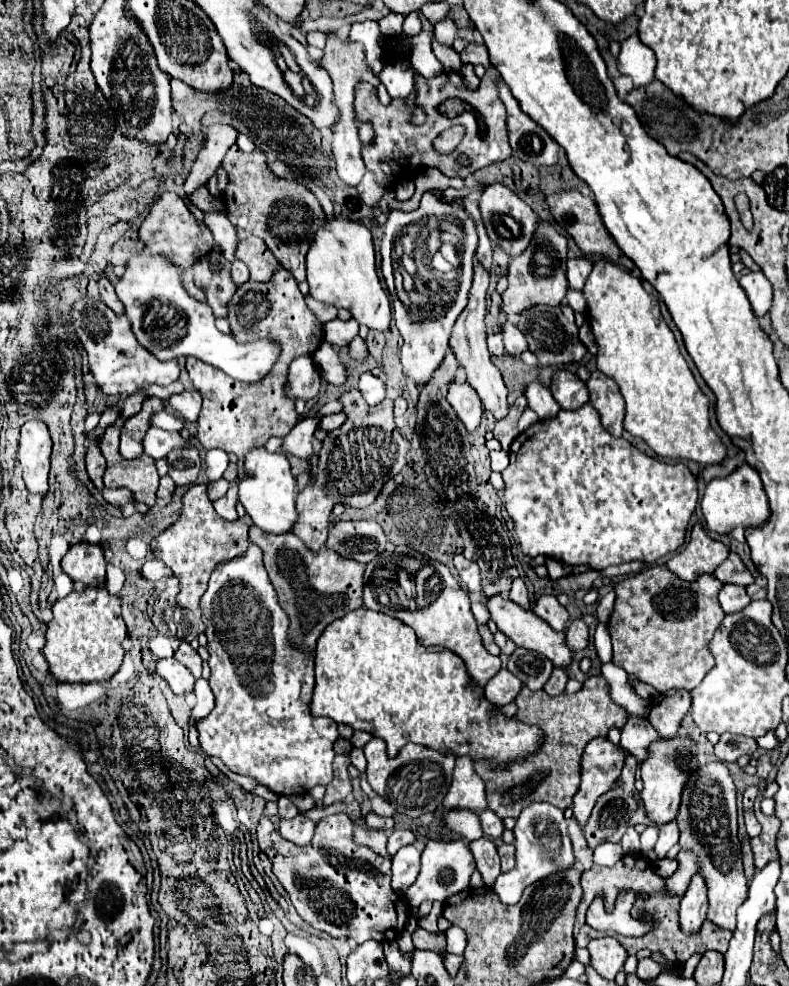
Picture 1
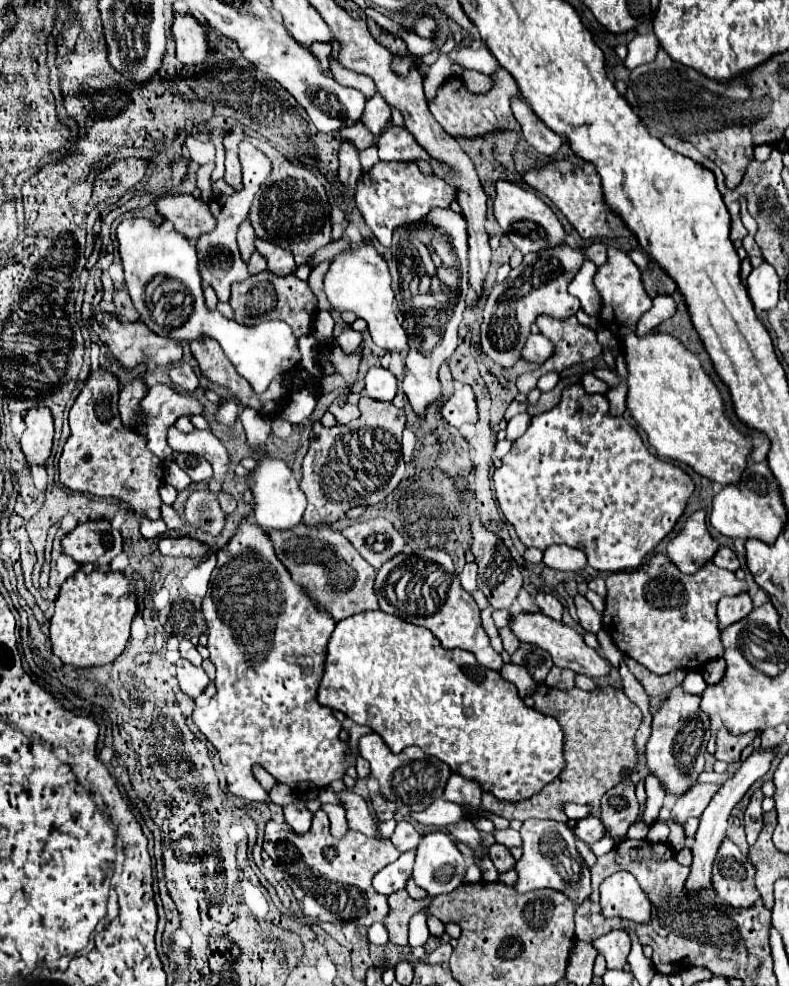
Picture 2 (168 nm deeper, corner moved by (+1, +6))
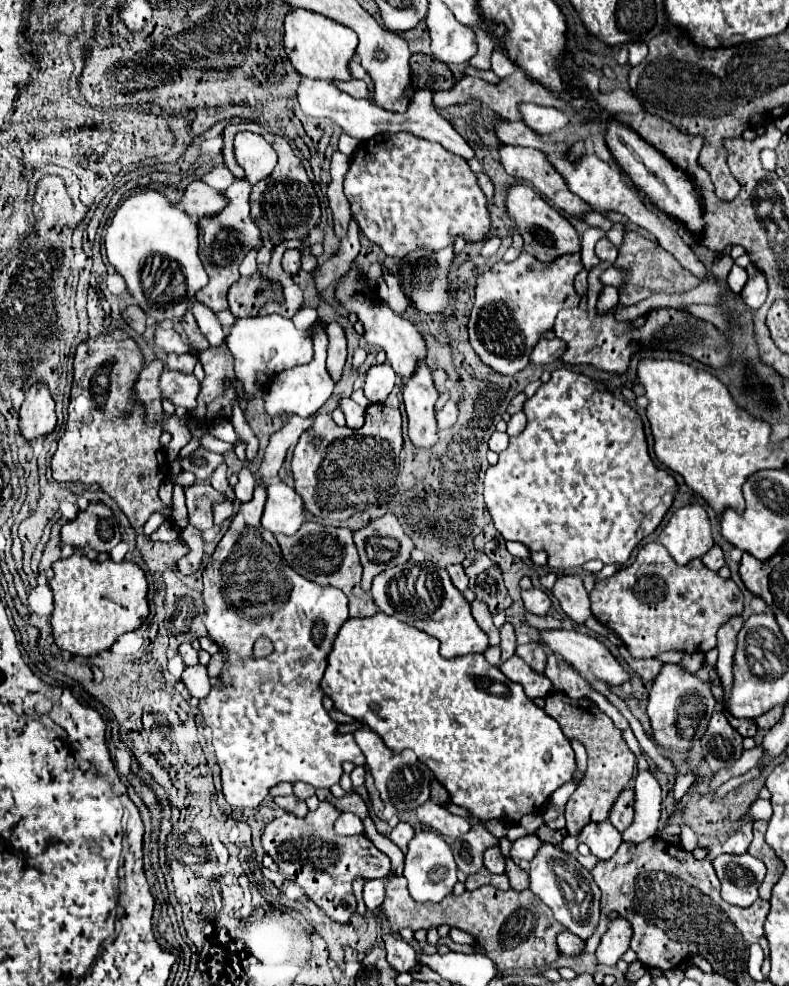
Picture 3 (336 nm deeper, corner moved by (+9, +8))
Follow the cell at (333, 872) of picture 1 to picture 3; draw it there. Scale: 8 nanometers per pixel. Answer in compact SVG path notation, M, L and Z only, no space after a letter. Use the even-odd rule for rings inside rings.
M327 801L319 803L315 811L309 811L305 819L285 813L265 827L261 843L265 853L277 863L279 871L289 875L289 879L295 881L307 893L307 897L325 911L325 915L329 915L333 921L347 923L349 915L357 911L357 897L353 893L355 877L363 877L367 881L371 877L389 875L391 861L363 835L337 837L333 833L333 821L337 817L339 811ZM333 851L339 851L335 863Z

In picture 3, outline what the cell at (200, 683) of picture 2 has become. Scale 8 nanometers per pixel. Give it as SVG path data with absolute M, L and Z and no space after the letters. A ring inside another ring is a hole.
M193 665L193 667L185 667L181 681L185 683L187 691L191 693L191 697L203 699L207 697L207 693L211 691L209 685L209 677L207 677L207 669L203 665Z

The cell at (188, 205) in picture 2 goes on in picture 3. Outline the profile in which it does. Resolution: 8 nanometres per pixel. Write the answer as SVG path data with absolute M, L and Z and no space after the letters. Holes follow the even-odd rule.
M193 181L187 185L179 205L185 213L189 213L189 217L201 219L207 215L217 215L227 205L227 199L217 189L211 189L201 181Z

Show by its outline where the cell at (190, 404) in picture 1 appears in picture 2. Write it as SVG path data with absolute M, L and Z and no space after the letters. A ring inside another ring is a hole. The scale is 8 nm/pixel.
M189 363L171 367L171 369L169 369L169 377L171 377L171 381L173 381L177 387L185 389L187 393L193 393L193 391L197 389L197 385L199 385L197 375L195 375L195 371L193 371L193 367L191 367Z

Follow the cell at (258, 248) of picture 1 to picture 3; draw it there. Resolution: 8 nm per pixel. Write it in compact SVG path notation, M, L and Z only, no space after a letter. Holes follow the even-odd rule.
M287 249L283 253L283 261L281 261L285 273L293 275L299 271L299 265L301 265L301 251L299 249Z

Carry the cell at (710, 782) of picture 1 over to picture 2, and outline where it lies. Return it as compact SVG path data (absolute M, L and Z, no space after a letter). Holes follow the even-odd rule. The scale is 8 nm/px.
M725 839L719 847L717 859L713 863L713 887L721 899L733 907L751 907L761 899L755 887L757 869L739 851L739 847Z

